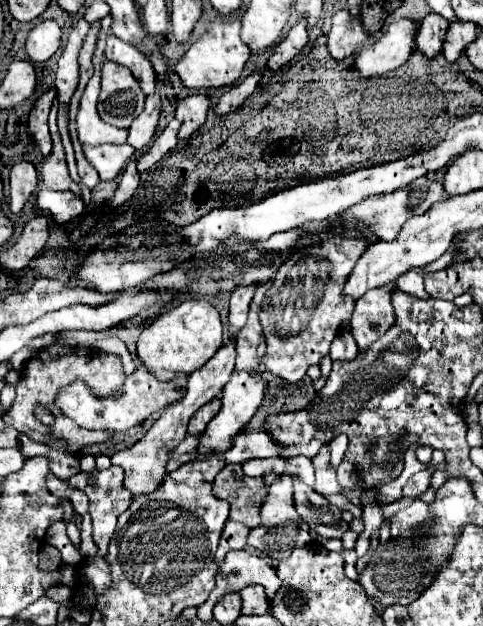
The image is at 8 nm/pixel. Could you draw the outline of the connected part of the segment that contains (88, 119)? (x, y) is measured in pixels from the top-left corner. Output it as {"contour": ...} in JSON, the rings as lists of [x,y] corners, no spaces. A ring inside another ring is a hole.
{"contour":[[[105,17],[101,21],[101,31],[99,31],[99,41],[97,41],[97,51],[93,57],[93,67],[95,73],[89,79],[85,93],[81,97],[79,113],[77,113],[77,131],[79,131],[79,141],[83,145],[103,145],[103,143],[115,143],[121,145],[127,139],[127,129],[113,127],[105,121],[101,121],[97,113],[97,99],[99,99],[99,89],[101,89],[101,63],[105,59],[103,49],[105,49],[105,39],[111,33],[111,17]]]}

